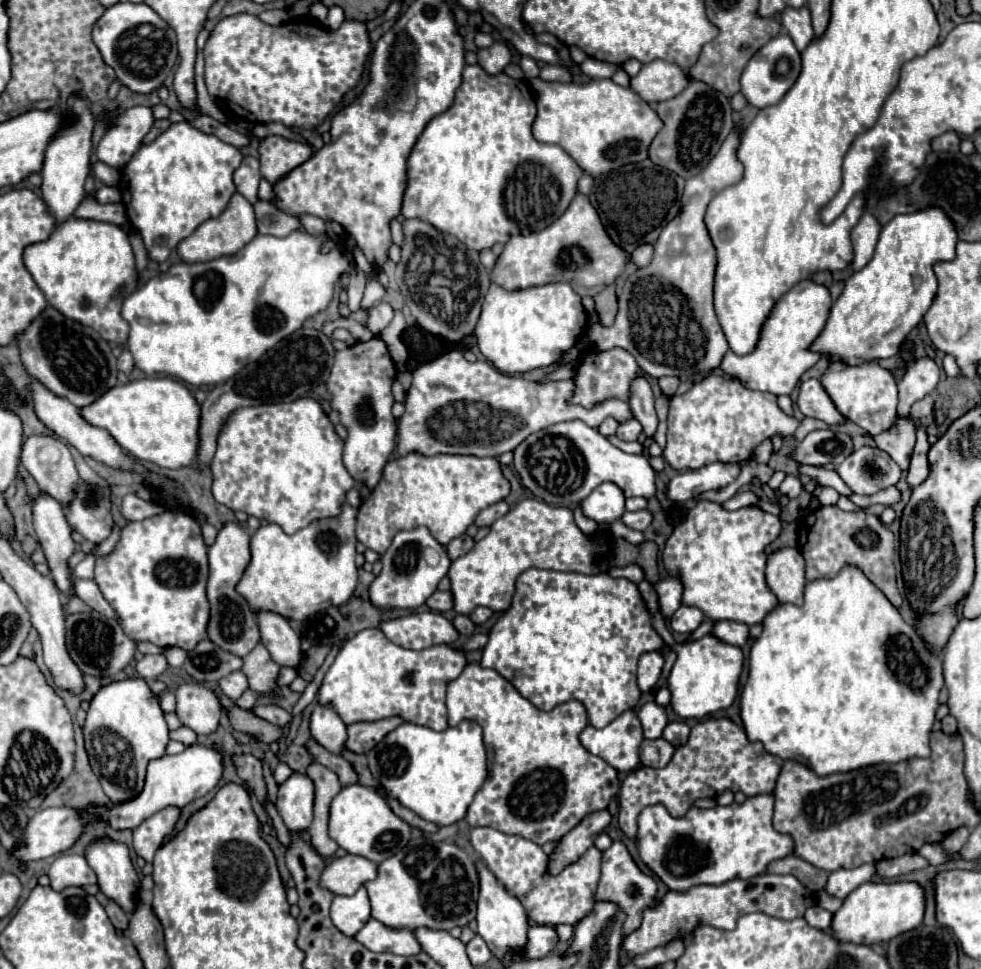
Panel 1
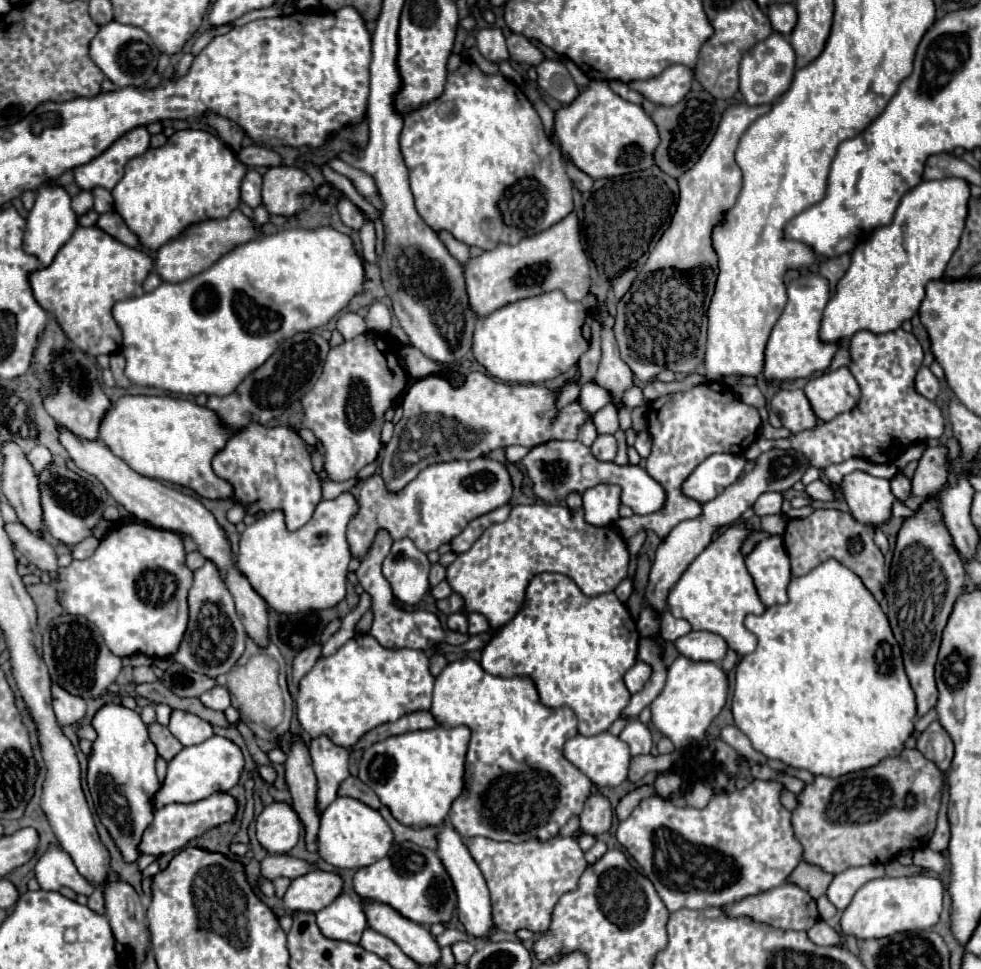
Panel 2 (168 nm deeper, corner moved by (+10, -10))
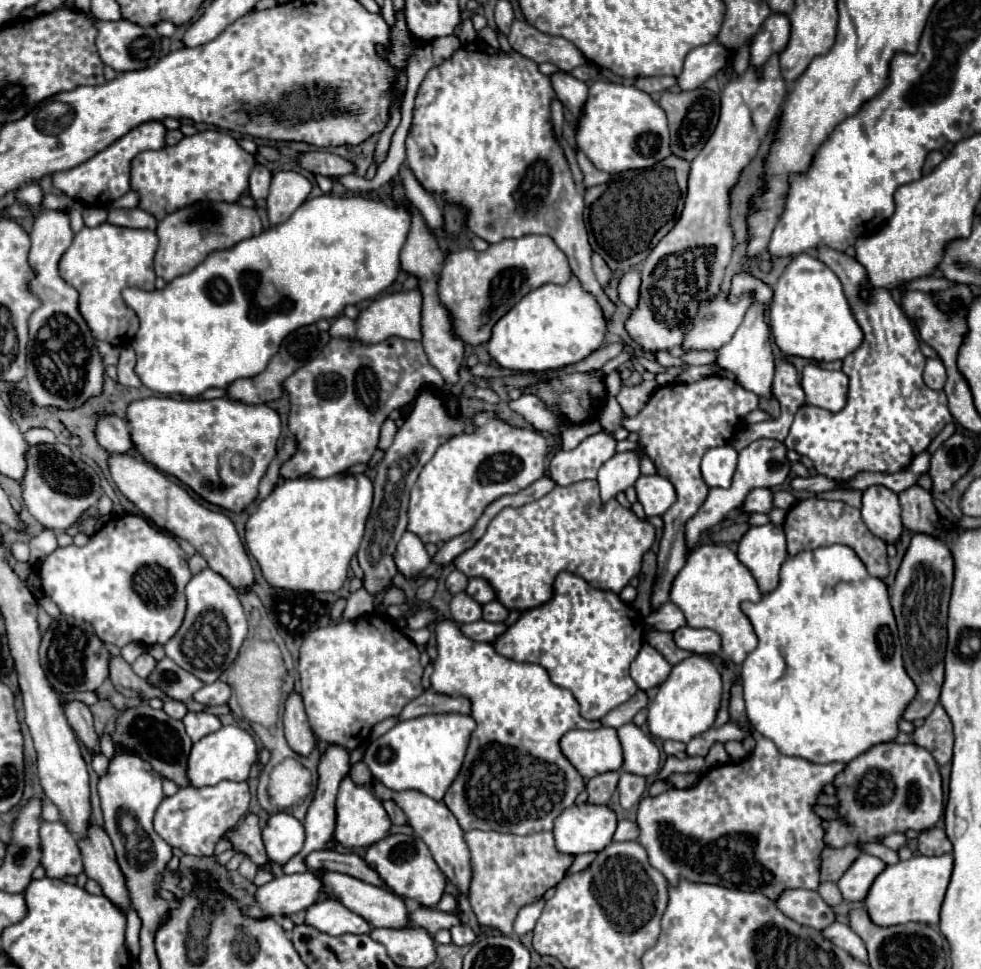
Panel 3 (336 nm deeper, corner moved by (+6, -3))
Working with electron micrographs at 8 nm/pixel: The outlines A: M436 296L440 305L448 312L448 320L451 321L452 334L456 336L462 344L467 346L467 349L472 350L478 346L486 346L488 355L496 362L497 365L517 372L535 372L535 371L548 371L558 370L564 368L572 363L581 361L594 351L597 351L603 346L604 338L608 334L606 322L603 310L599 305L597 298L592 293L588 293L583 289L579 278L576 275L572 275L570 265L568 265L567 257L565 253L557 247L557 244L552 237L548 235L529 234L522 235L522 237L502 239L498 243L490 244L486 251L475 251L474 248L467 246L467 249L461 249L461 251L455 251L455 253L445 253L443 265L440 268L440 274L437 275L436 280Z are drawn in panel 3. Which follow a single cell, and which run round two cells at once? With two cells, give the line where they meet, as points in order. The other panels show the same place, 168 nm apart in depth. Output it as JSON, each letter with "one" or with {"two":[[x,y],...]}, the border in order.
{"A":{"two":[[571,273],[562,284],[546,282],[527,292],[493,326],[485,345]]}}

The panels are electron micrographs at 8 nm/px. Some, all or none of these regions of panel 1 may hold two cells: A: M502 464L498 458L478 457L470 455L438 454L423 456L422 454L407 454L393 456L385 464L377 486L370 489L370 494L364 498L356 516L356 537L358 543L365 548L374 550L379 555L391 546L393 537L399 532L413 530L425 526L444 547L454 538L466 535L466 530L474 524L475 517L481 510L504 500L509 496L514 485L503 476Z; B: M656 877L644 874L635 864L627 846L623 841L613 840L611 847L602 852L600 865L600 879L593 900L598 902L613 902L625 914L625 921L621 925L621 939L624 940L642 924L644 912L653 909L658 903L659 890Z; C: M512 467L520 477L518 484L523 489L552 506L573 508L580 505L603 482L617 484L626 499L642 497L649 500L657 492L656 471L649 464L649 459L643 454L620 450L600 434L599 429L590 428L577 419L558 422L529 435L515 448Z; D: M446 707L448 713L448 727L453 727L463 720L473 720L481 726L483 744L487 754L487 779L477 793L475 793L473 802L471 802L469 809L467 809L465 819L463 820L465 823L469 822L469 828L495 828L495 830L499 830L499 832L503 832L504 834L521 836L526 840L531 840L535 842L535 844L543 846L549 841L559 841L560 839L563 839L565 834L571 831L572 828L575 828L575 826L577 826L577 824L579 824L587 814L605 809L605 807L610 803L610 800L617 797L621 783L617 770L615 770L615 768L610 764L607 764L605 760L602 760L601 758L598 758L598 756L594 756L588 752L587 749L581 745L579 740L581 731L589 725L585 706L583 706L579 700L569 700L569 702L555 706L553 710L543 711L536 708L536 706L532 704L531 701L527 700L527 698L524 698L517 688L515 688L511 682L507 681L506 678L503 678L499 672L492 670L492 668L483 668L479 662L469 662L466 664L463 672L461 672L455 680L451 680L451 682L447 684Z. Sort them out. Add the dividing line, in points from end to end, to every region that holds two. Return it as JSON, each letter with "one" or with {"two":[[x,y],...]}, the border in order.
{"A":"one","B":"one","C":"one","D":"one"}

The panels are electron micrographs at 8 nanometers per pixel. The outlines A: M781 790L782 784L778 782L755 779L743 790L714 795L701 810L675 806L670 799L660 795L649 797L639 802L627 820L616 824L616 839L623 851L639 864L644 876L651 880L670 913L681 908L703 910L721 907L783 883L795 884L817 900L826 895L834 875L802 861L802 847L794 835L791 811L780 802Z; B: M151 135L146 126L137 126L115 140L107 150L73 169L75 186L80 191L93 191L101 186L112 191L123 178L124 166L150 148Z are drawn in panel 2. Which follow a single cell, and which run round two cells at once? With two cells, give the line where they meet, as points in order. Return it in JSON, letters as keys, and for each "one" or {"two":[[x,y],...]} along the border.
{"A":{"two":[[802,861],[788,874],[785,878],[786,882]]},"B":"one"}

